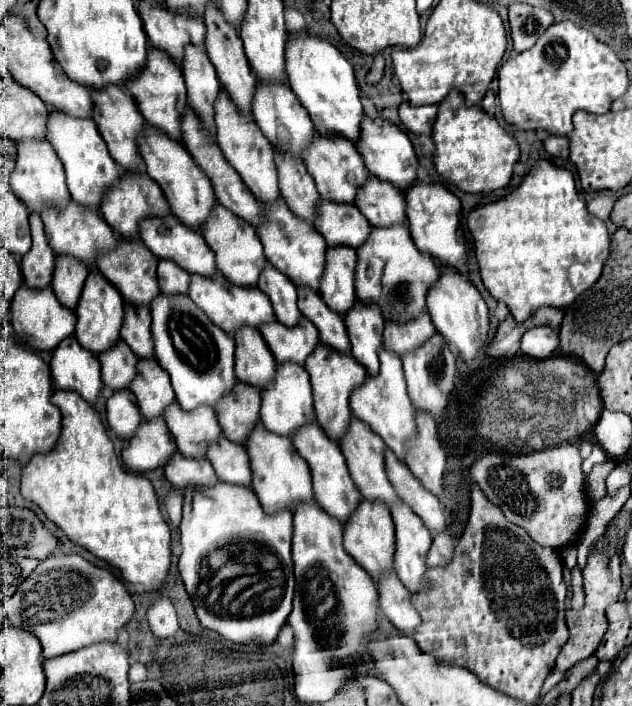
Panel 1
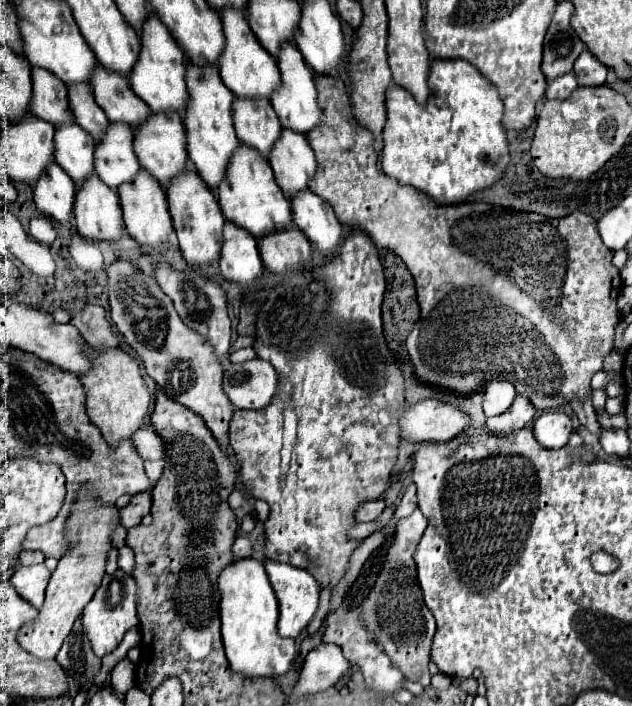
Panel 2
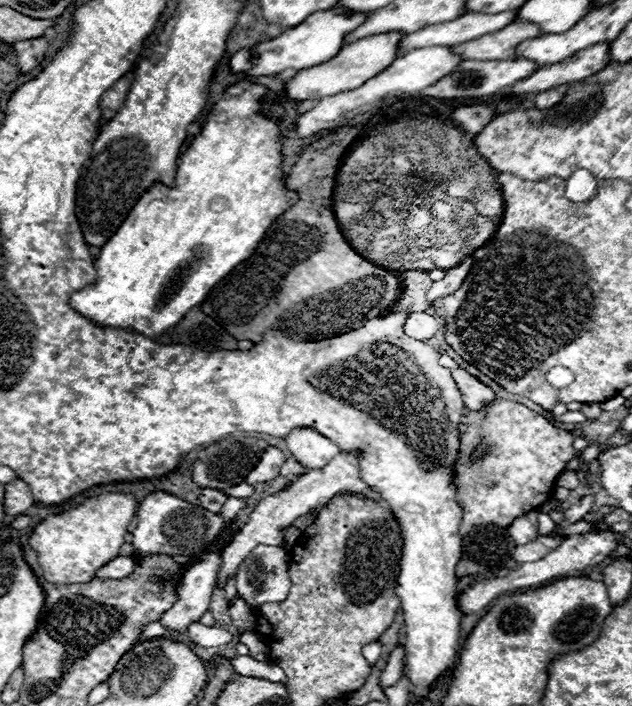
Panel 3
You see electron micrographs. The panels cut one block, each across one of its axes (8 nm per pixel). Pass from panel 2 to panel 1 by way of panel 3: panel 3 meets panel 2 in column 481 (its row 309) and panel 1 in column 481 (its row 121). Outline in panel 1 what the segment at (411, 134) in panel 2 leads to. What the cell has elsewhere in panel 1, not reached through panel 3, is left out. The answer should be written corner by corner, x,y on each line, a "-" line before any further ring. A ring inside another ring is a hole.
548,160
536,162
522,184
506,198
474,208
468,216
468,230
474,236
476,260
486,290
496,302
504,302
510,308
516,322
526,322
542,306
570,306
584,290
596,284
610,256
610,234
606,224
588,214
584,198
576,192
572,172

